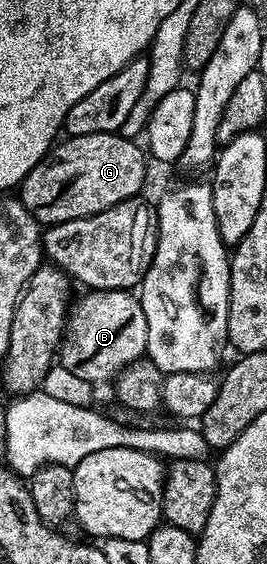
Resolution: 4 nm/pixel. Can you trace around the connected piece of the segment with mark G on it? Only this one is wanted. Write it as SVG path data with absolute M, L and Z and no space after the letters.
M120 132L73 135L64 140L52 146L19 186L20 202L42 226L92 216L141 193L147 155L136 140Z

